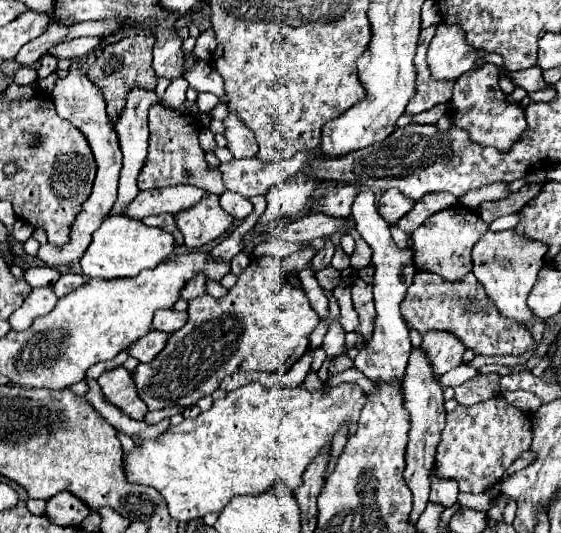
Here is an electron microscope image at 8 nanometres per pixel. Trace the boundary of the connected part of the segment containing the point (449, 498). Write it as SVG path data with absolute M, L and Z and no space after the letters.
M437 466L431 468L431 496L429 496L429 502L435 502L435 504L441 504L445 508L453 506L457 502L457 480L445 480L437 474Z

